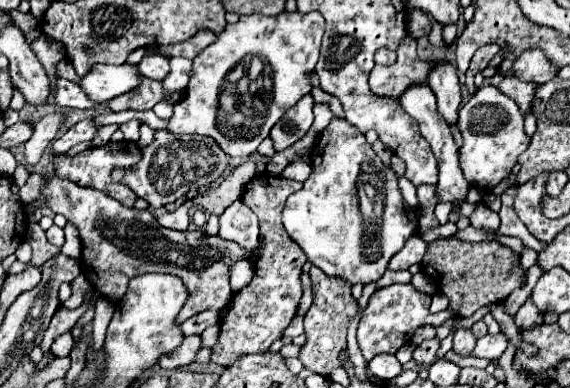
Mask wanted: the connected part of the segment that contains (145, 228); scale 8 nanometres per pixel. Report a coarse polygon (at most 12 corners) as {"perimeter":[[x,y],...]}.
{"perimeter":[[55,175],[47,201],[79,229],[83,275],[113,303],[137,269],[181,277],[179,323],[219,311],[247,249]]}

